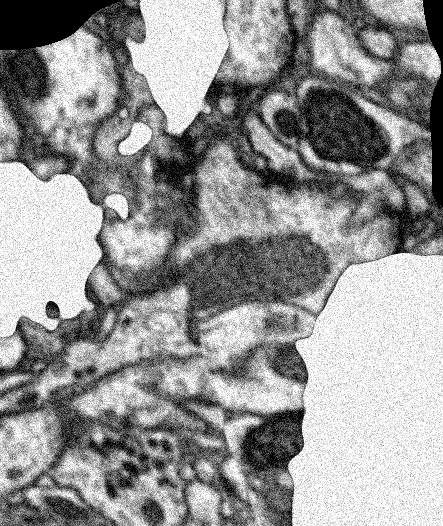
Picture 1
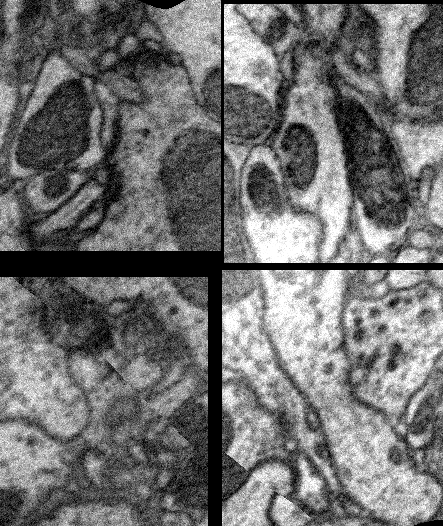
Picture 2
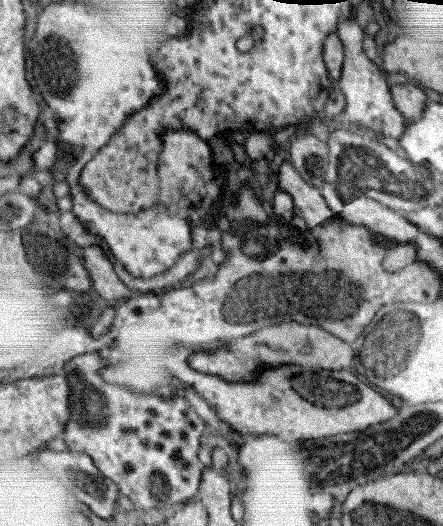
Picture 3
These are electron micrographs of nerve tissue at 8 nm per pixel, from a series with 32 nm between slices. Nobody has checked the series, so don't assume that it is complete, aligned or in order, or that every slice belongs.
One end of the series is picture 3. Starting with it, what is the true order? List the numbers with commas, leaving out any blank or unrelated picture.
3, 1, 2

